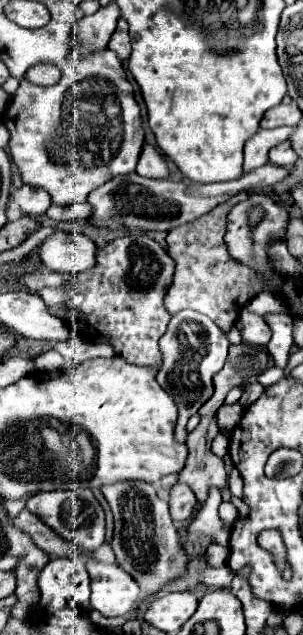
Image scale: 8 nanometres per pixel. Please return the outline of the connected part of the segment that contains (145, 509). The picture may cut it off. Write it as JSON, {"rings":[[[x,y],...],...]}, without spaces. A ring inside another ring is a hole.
{"rings":[[[118,481],[112,485],[102,485],[100,489],[114,513],[116,527],[112,549],[116,563],[140,583],[140,597],[164,593],[168,581],[182,575],[188,563],[188,557],[178,543],[178,531],[170,519],[168,503],[160,499],[156,487],[146,481]]]}

